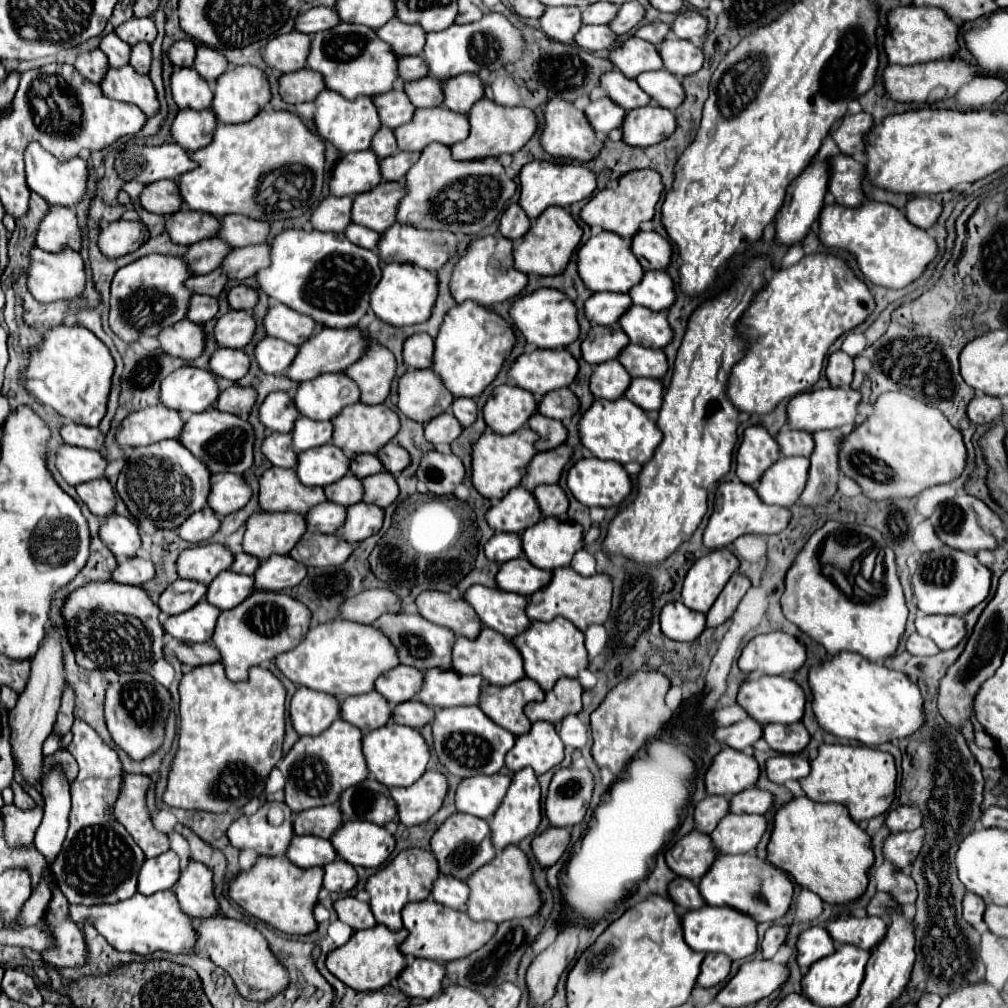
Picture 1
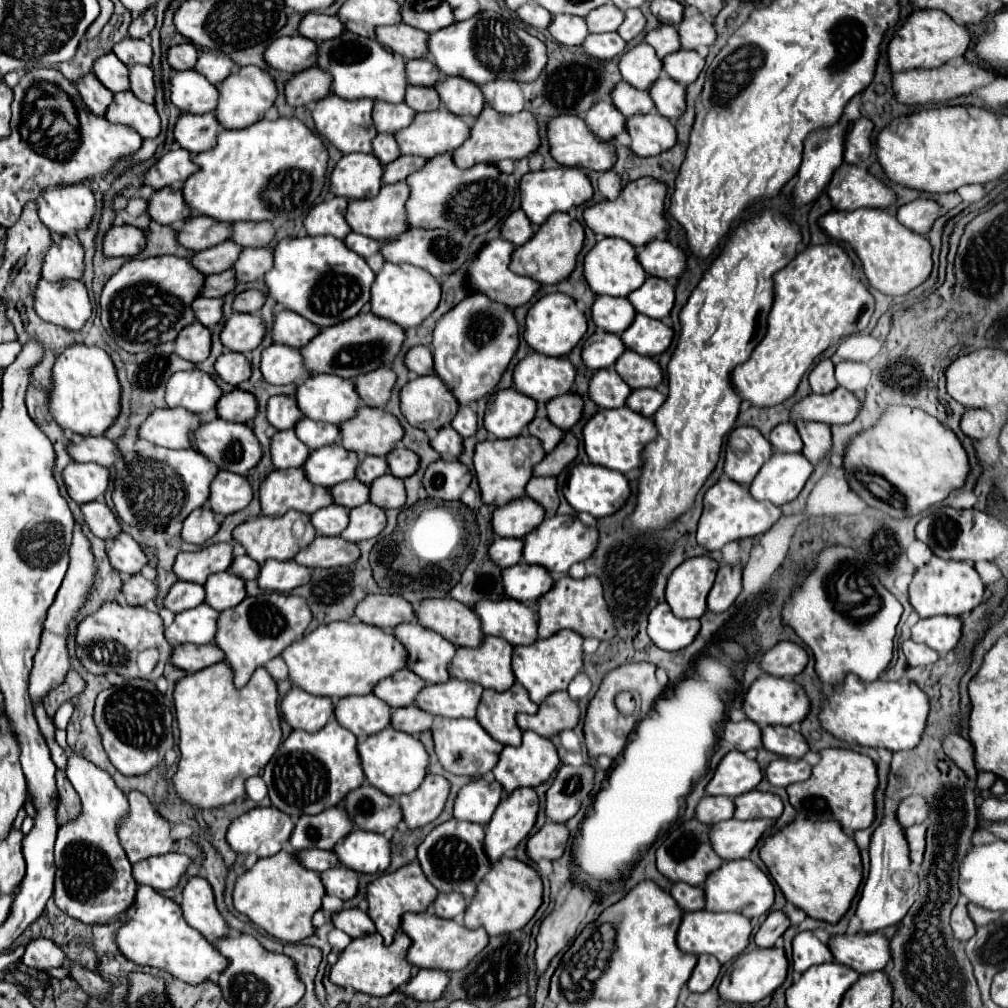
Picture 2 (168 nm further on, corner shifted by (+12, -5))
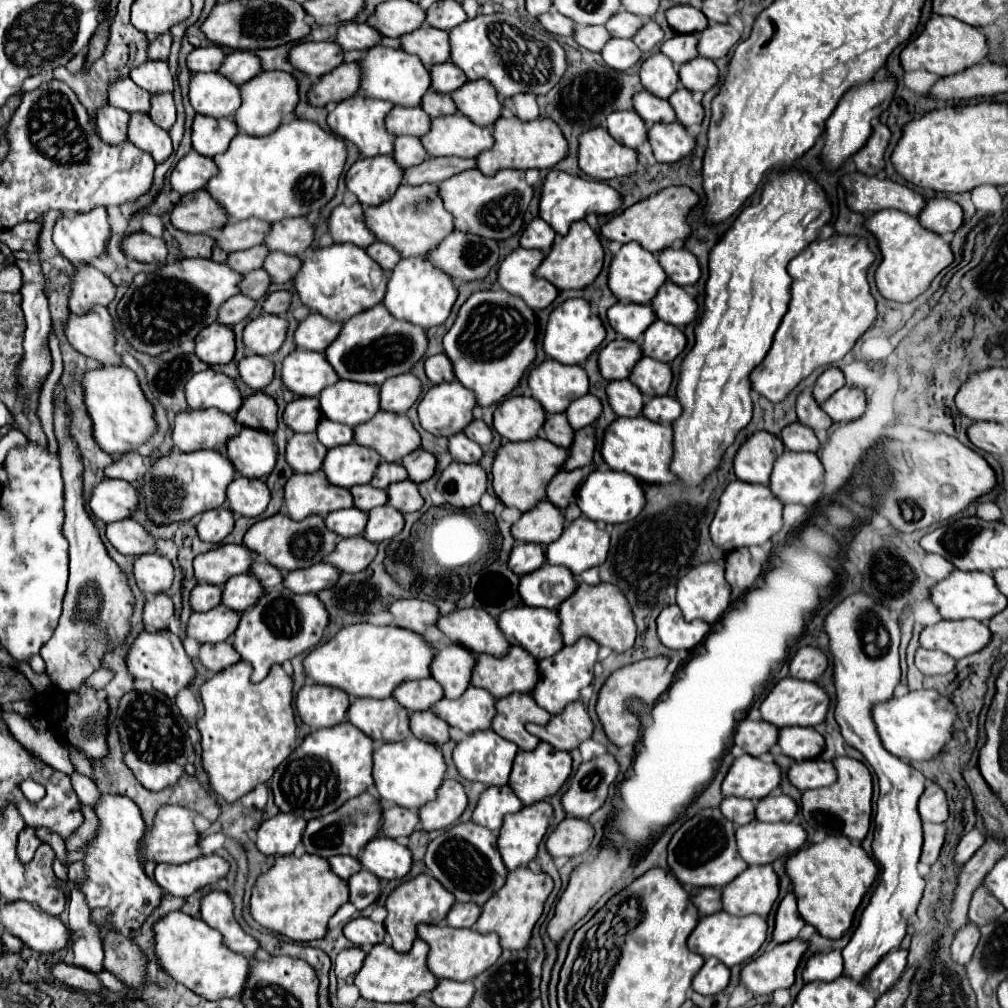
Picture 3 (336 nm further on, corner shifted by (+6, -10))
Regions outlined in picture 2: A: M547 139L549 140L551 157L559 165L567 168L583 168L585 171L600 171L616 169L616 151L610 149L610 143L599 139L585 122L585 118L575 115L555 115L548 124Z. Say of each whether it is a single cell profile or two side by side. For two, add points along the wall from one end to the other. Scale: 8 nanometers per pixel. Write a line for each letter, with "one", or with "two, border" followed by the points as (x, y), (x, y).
A: one

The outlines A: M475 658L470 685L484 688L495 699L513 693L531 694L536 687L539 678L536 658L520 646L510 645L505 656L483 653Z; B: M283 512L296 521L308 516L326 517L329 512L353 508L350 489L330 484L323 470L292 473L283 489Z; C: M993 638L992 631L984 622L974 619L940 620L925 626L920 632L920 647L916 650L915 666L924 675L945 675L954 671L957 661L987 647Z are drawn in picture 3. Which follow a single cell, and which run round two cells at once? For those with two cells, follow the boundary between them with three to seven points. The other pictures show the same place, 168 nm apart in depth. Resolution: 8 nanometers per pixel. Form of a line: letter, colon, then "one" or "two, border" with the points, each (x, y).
A: one
B: one
C: two, border (920, 647), (940, 649), (957, 660)

